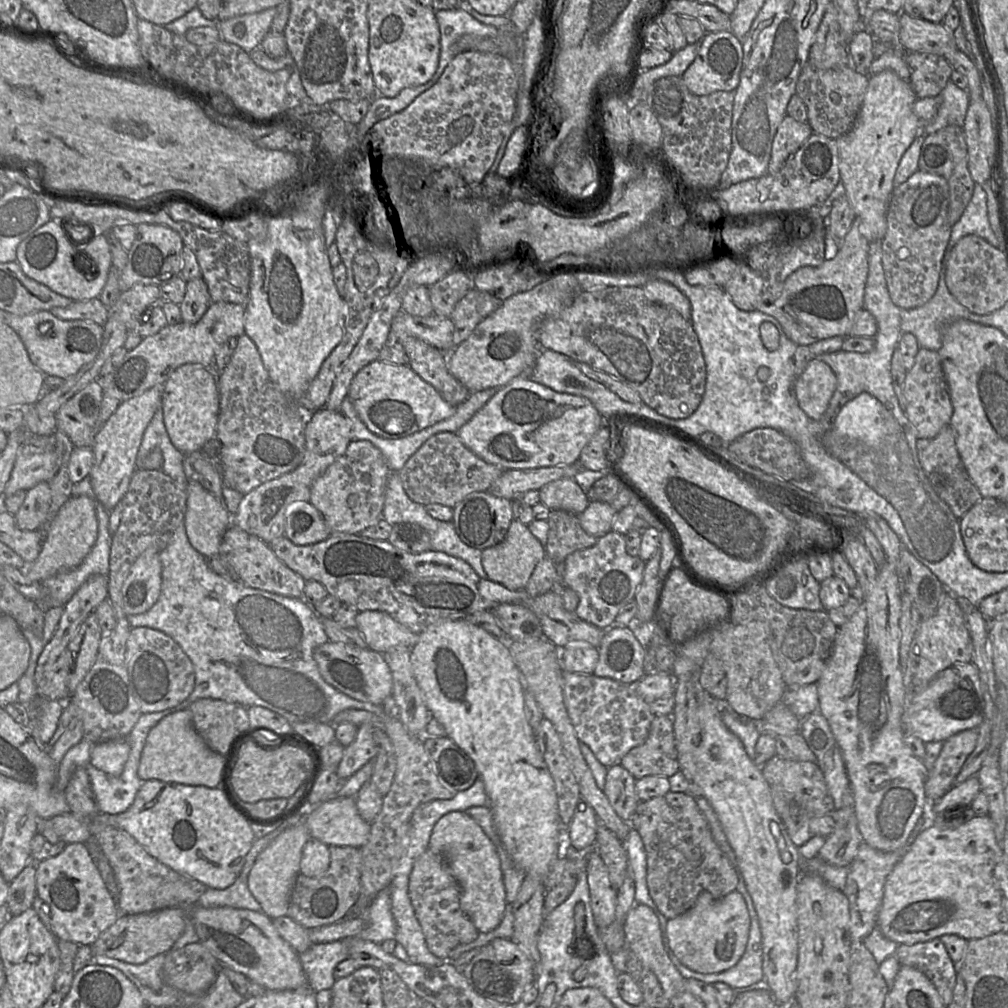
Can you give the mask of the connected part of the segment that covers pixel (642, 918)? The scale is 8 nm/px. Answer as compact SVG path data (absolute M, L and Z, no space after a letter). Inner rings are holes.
M635 903L624 919L624 933L627 949L635 954L642 964L656 975L665 996L669 1000L685 989L685 978L672 963L665 951L659 920L650 907Z

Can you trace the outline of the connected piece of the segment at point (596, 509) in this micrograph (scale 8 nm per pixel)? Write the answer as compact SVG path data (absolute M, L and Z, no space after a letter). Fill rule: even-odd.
M591 501L578 517L586 533L600 538L612 531L612 524L617 513L608 502Z

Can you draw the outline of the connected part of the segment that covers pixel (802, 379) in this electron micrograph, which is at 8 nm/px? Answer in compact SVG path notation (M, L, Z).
M813 358L803 373L796 377L794 394L807 416L819 420L826 412L836 387L837 378L831 367Z

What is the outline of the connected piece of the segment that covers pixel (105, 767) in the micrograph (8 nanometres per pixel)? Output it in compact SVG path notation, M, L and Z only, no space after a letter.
M127 738L95 743L90 763L107 774L118 776L123 772L130 749Z

